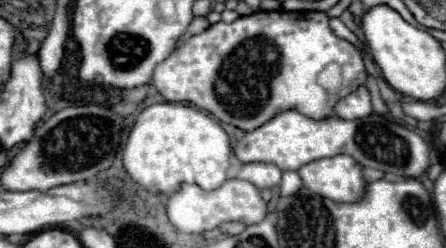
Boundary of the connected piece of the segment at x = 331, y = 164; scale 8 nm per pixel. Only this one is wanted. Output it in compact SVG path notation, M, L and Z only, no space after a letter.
M351 155L311 161L299 167L297 173L309 191L341 203L361 199L367 185L361 173L361 165L353 161Z

